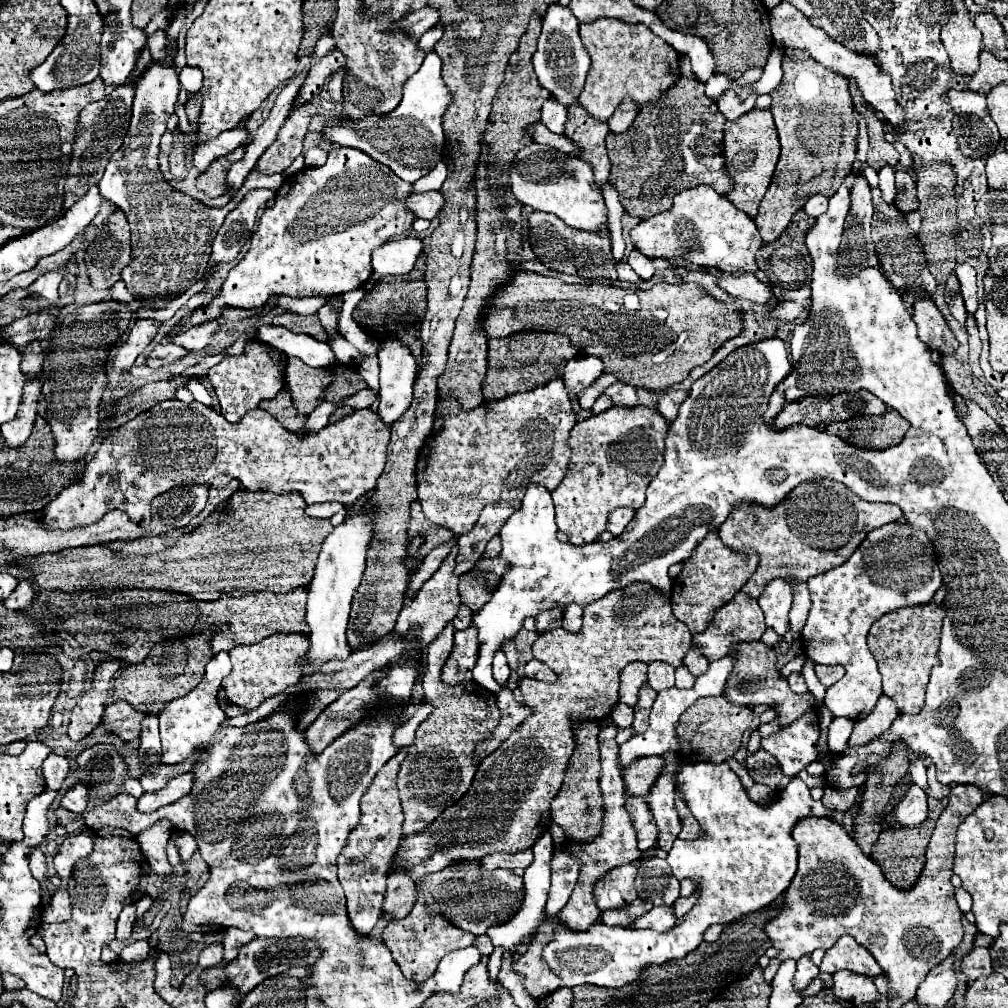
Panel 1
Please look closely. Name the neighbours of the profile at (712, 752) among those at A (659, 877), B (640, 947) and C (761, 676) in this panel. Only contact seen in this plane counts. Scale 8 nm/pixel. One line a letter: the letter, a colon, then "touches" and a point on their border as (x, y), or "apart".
A: apart
B: touches (703, 761)
C: touches (734, 702)

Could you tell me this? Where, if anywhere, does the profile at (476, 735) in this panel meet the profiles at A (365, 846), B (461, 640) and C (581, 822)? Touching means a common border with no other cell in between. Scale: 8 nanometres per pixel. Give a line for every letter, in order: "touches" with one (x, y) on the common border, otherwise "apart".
A: touches (398, 794)
B: touches (445, 663)
C: apart

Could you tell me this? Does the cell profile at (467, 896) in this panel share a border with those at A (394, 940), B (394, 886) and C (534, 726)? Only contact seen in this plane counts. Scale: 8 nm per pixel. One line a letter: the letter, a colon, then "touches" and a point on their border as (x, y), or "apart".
A: touches (443, 917)
B: touches (414, 889)
C: touches (446, 866)

